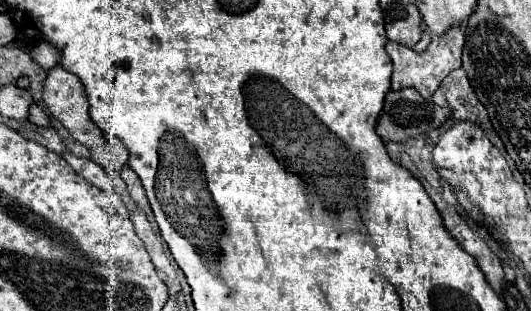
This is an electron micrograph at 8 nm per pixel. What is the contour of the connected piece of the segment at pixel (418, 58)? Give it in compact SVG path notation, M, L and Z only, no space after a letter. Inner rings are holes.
M460 27L450 29L442 37L432 37L432 43L422 53L416 53L414 49L410 49L406 45L388 41L386 43L386 53L390 55L392 65L394 65L394 71L392 71L392 89L394 91L400 91L400 89L406 89L406 87L414 87L424 99L430 99L436 93L436 89L440 87L442 79L450 71L454 71L454 69L460 67L462 47L464 47L464 35L462 35Z

